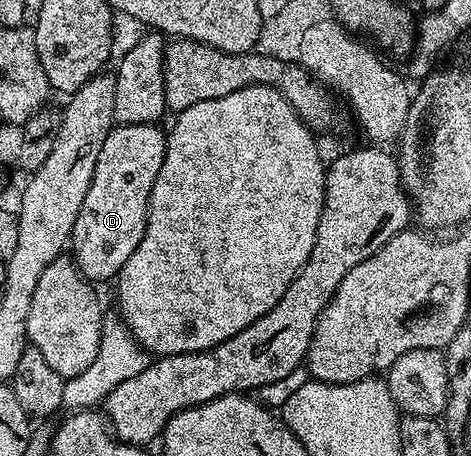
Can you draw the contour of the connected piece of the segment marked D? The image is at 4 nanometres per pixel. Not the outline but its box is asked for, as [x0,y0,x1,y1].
[69,124,166,283]

